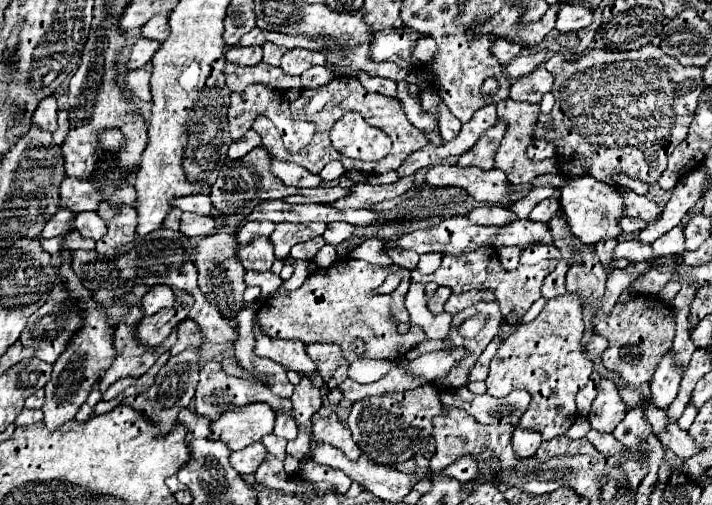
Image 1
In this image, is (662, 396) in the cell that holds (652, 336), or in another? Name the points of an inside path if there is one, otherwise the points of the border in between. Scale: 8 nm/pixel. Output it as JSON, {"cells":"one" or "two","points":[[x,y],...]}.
{"cells":"two","points":[[650,383],[651,377],[655,374],[655,369],[659,366],[664,352],[672,348]]}

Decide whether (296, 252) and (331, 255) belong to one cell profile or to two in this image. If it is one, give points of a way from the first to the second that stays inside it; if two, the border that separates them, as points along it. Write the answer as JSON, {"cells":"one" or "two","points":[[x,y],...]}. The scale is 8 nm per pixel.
{"cells":"two","points":[[313,262],[314,257],[317,255],[319,250],[325,244],[327,244]]}

